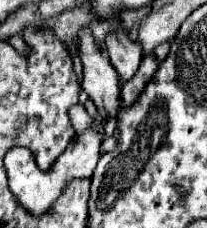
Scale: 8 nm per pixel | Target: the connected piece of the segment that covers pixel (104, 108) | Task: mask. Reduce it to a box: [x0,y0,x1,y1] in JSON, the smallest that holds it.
[79,27,121,119]

